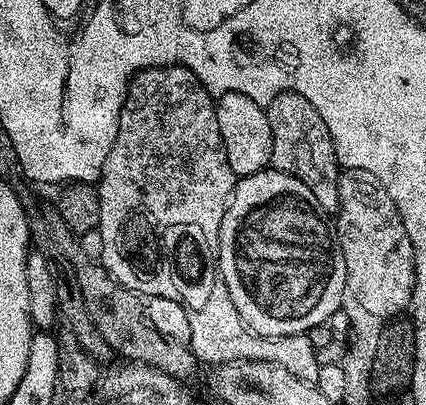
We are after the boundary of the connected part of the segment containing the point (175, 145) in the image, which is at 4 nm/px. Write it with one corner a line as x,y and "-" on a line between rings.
181,65
149,67
130,80
126,104
120,109
116,141
96,184
100,197
97,229
100,237
104,237
100,263
128,290
142,297
159,295
162,299
179,303
187,311
186,319
190,322
189,346
195,359
203,364
221,365
231,363
233,359
259,359
278,363
301,379
317,380
320,355
308,335
255,335
246,322
238,318
238,310
218,268
218,234
226,206
234,194
236,176
232,165
228,165
220,137
215,102
215,96
204,89
196,73

